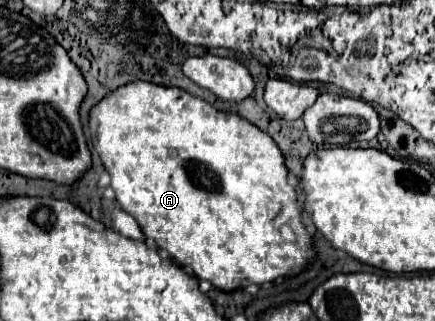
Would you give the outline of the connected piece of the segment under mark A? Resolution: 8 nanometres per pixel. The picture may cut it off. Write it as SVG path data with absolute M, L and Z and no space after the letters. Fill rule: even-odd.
M132 81L132 83L126 83L118 89L110 91L106 97L102 97L90 109L90 121L98 121L94 149L100 155L106 171L110 173L110 187L114 189L116 201L122 207L122 211L126 211L128 215L132 215L138 221L146 239L154 241L160 249L168 251L182 265L190 265L192 271L196 273L196 277L208 279L212 285L222 287L226 291L232 291L232 289L244 287L248 283L260 285L260 283L266 283L266 281L274 281L280 275L284 275L284 277L286 275L296 275L314 257L312 237L306 233L306 229L300 221L300 211L298 211L298 205L296 205L296 191L286 181L284 157L282 157L280 149L276 147L276 143L272 141L272 137L266 135L264 131L260 131L250 121L238 117L236 113L216 111L210 103L206 103L206 101L202 101L202 99L182 91L182 89L154 85L154 83L148 83L148 81Z

